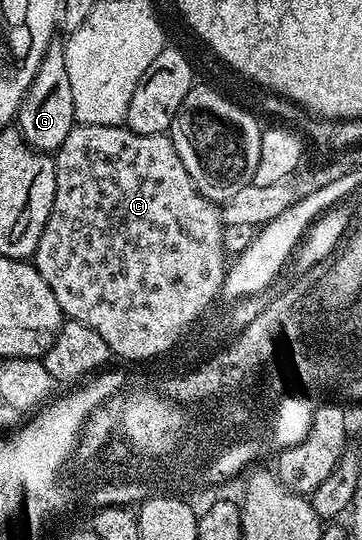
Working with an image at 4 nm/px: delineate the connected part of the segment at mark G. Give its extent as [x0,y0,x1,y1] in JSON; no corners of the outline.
[16,41,77,153]

